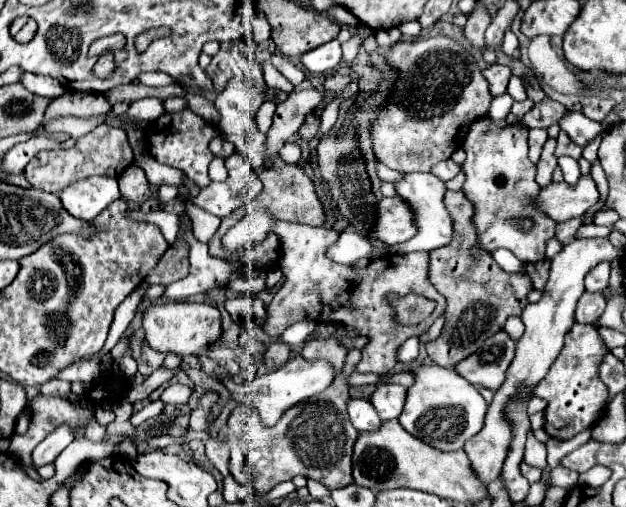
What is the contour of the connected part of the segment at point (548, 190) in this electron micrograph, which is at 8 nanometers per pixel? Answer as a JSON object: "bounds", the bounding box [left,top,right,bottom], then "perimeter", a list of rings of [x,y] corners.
{"bounds":[534,177,600,223],"perimeter":[[[582,177],[578,185],[568,185],[564,181],[548,183],[536,195],[534,207],[554,223],[564,223],[574,217],[582,217],[598,199],[600,193],[592,177]]]}

